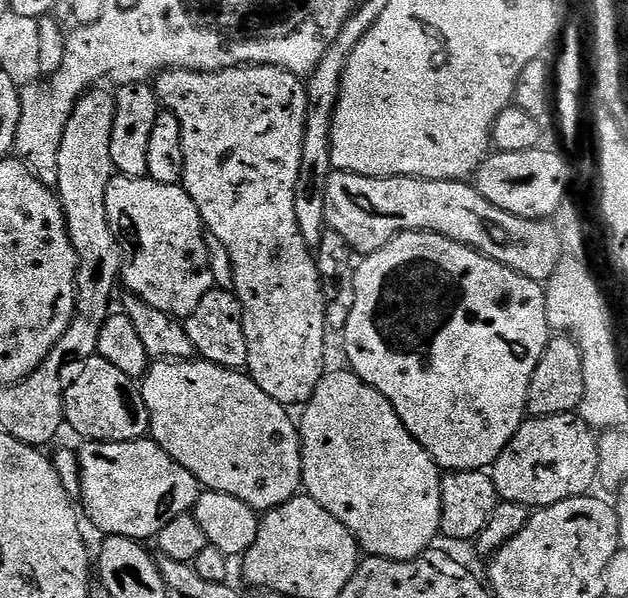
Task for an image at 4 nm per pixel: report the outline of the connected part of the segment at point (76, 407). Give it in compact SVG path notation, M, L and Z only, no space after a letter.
M96 353L82 364L77 379L66 386L64 422L90 442L113 442L144 438L151 428L148 407L136 380L125 375Z

